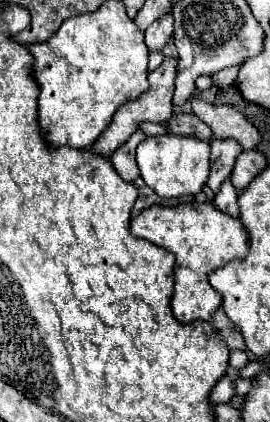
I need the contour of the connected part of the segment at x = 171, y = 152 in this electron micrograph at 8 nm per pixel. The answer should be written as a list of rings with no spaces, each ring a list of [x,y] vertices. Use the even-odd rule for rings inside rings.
[[[151,136],[137,146],[137,164],[145,184],[161,198],[199,194],[209,176],[209,144],[187,136]]]

